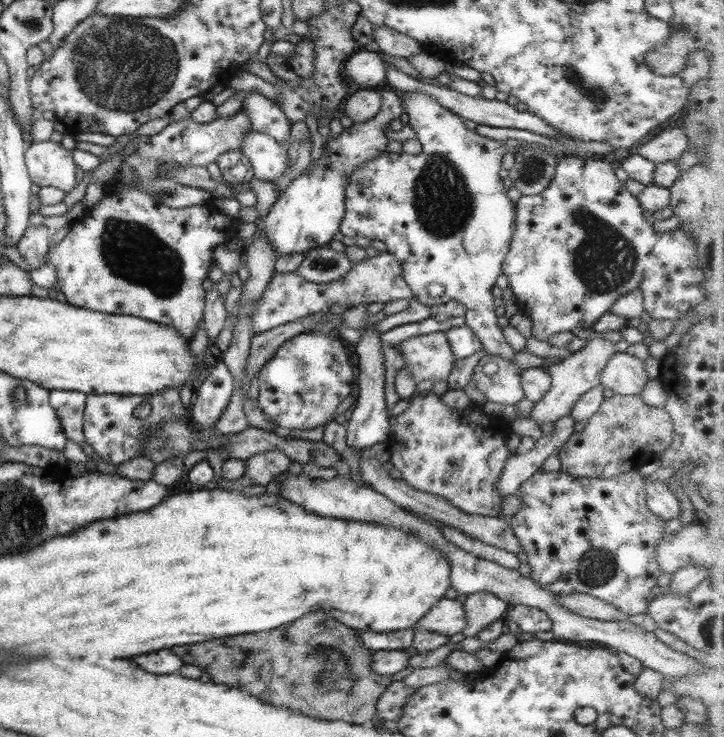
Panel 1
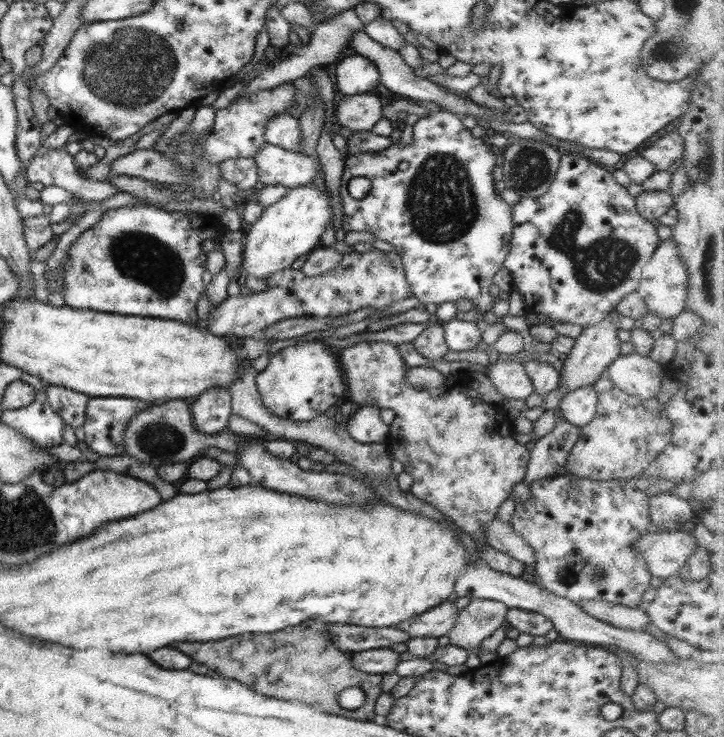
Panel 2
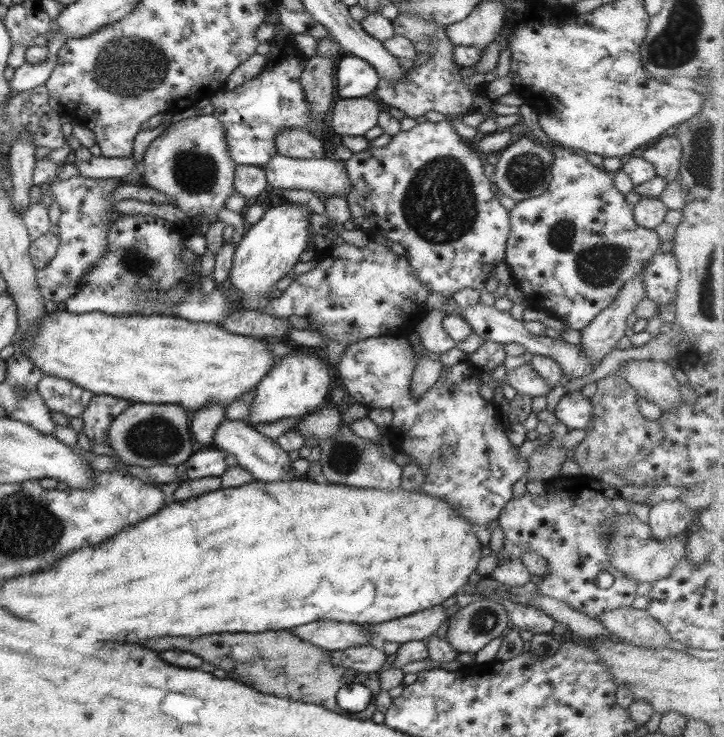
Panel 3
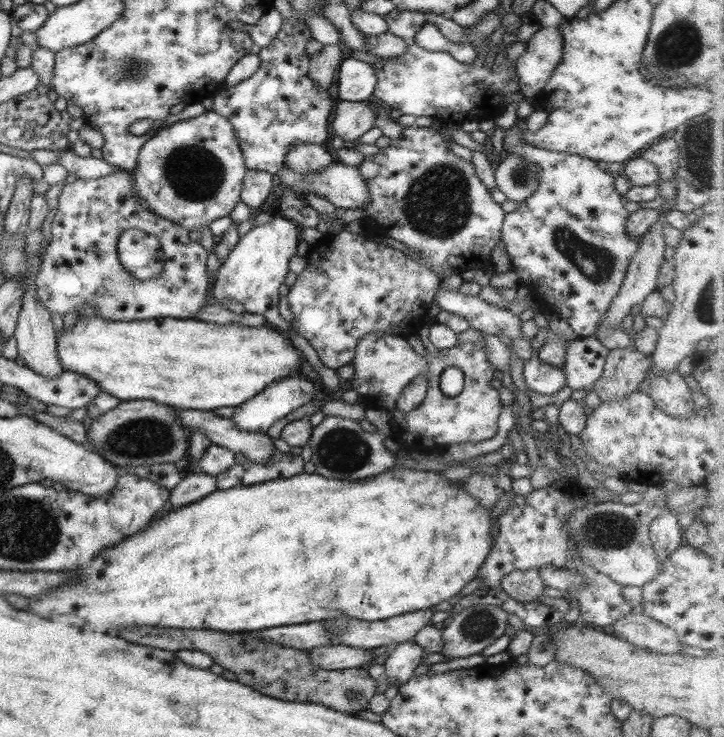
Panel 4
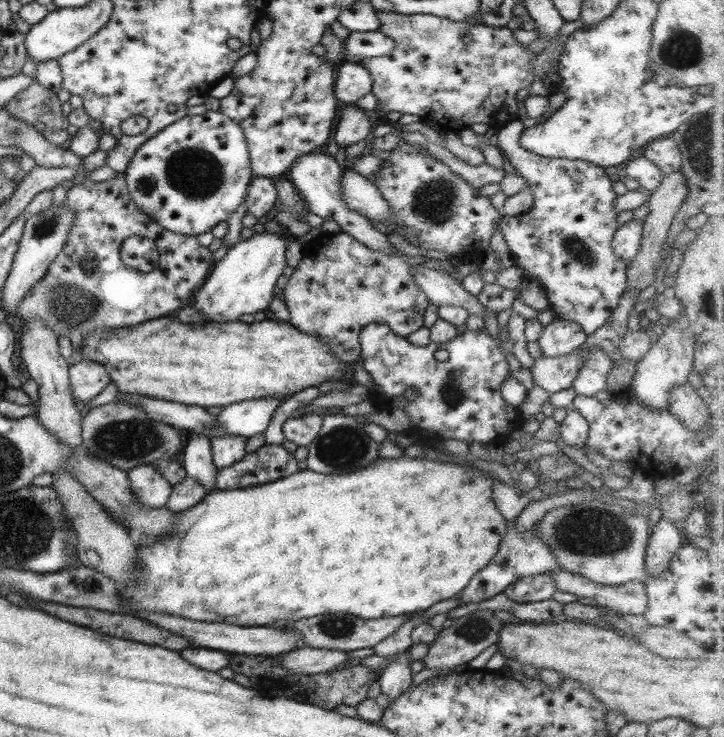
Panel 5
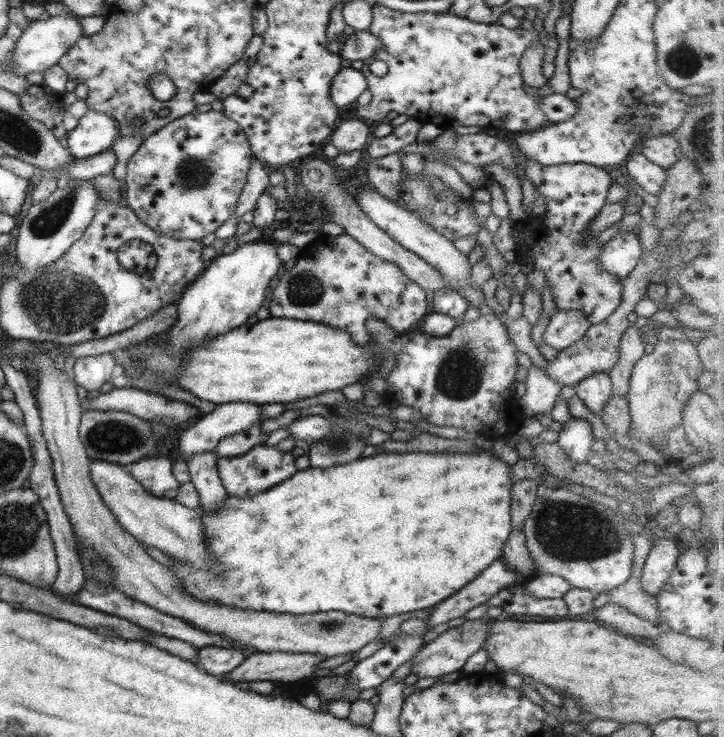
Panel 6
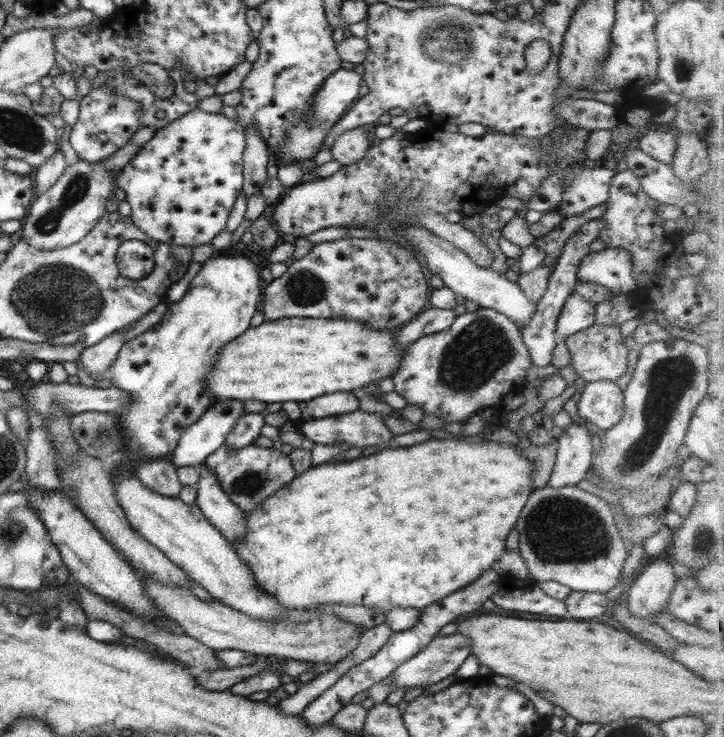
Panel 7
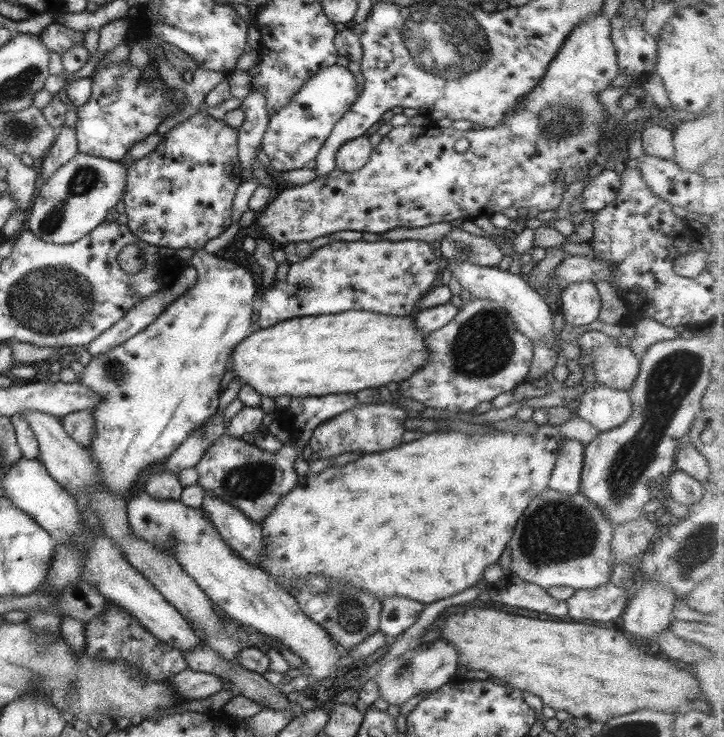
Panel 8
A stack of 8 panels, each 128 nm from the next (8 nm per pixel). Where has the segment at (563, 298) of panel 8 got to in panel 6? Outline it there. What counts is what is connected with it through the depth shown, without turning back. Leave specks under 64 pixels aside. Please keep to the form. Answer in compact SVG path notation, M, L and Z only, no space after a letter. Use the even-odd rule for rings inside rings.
M558 309L549 317L541 334L541 342L555 350L563 350L585 336L591 325L587 317L577 309Z

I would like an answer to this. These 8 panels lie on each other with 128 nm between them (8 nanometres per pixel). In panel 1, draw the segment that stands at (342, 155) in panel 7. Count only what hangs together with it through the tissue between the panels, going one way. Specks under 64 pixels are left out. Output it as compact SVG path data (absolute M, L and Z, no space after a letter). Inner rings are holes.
M373 89L353 90L343 102L343 114L353 123L373 118L383 104L381 95Z

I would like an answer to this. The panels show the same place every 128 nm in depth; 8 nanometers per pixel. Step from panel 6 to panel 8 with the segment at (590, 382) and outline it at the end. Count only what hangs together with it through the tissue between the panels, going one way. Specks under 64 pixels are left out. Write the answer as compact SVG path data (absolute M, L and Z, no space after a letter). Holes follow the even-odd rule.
M594 383L581 396L575 410L578 417L589 422L598 433L620 426L631 412L626 390L617 390Z

